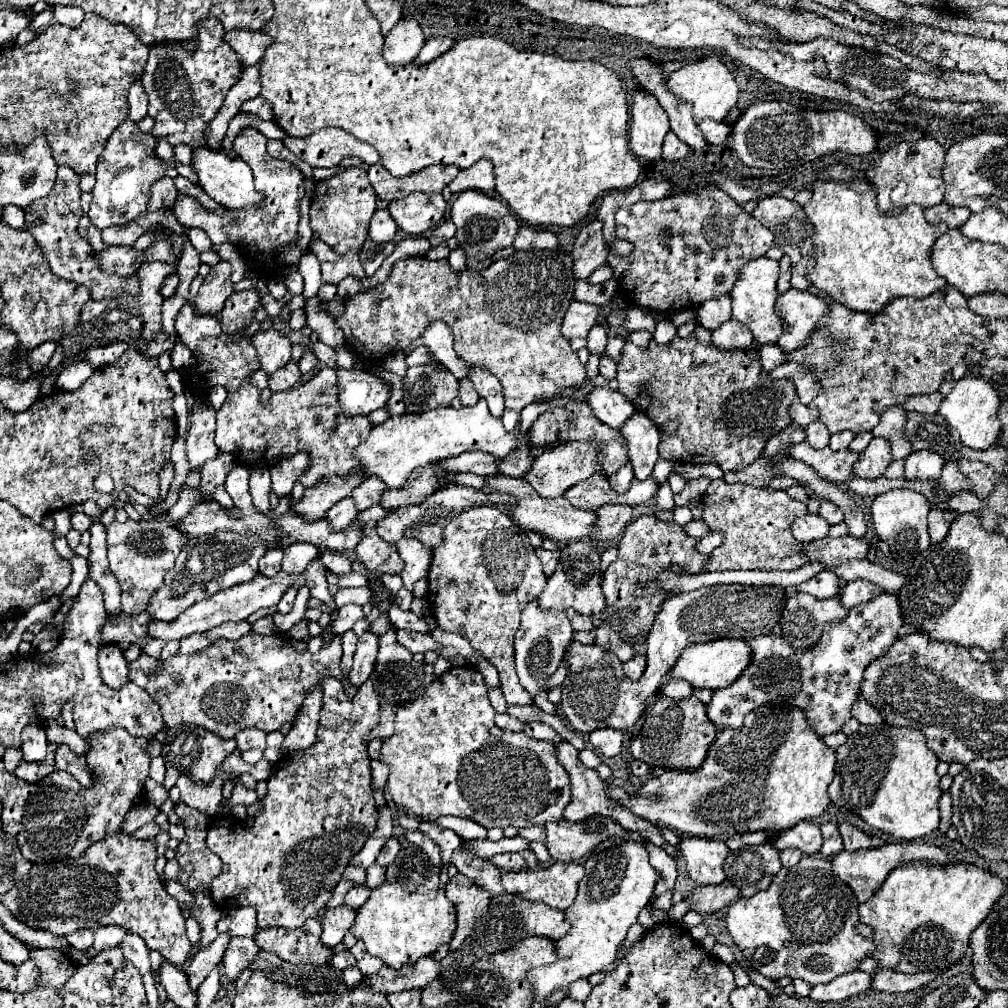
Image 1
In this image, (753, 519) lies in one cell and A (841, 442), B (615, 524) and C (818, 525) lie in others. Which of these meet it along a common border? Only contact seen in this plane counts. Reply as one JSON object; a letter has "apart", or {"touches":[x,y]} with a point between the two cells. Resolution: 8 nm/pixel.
{"A":"apart","B":"apart","C":{"touches":[791,528]}}

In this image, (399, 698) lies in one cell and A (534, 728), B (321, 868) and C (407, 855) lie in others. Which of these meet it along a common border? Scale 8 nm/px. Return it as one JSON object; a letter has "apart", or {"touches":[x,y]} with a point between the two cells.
{"A":"apart","B":{"touches":[379,703]},"C":"apart"}

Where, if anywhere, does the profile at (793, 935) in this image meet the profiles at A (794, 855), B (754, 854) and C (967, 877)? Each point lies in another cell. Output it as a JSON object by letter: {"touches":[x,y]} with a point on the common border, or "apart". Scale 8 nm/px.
{"A":{"touches":[794,865]},"B":{"touches":[771,881]},"C":{"touches":[858,911]}}

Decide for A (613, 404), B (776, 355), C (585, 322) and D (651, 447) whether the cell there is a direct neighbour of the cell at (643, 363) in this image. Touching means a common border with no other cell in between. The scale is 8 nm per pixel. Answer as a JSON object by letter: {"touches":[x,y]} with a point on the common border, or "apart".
{"A":{"touches":[627,399]},"B":{"touches":[759,361]},"C":"apart","D":{"touches":[649,419]}}

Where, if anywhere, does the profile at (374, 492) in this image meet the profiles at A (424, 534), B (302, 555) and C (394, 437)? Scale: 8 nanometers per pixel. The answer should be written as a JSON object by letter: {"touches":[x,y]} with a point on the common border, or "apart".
{"A":"apart","B":"apart","C":{"touches":[379,478]}}

